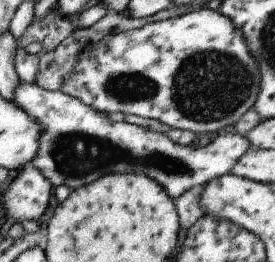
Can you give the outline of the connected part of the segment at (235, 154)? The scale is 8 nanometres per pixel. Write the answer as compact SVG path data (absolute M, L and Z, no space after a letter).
M23 83L16 93L16 104L41 126L39 151L31 164L42 171L56 187L80 190L111 174L142 174L159 182L173 201L197 186L228 175L235 164L253 146L246 136L224 134L208 146L199 148L175 143L167 134L144 129L127 120L111 120L107 113L94 110L81 100L63 92L50 92L34 84Z

